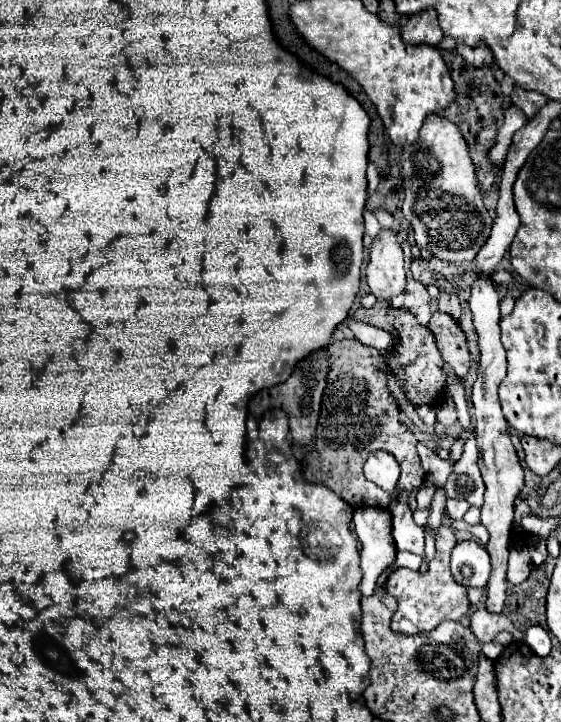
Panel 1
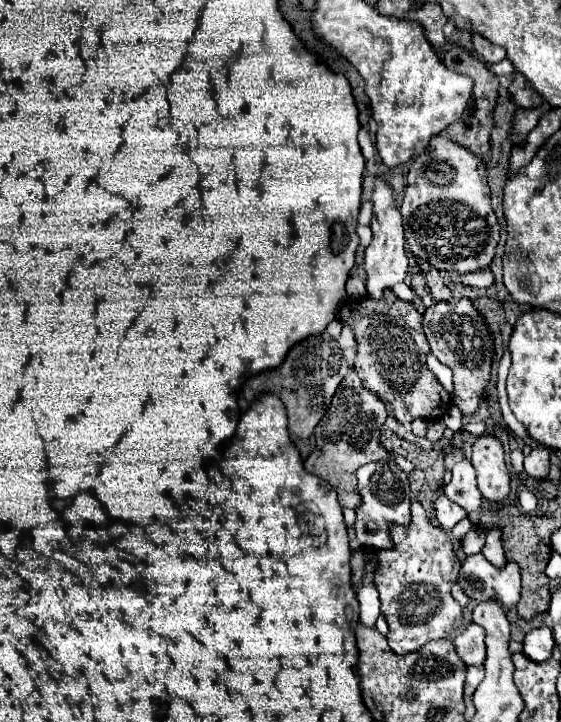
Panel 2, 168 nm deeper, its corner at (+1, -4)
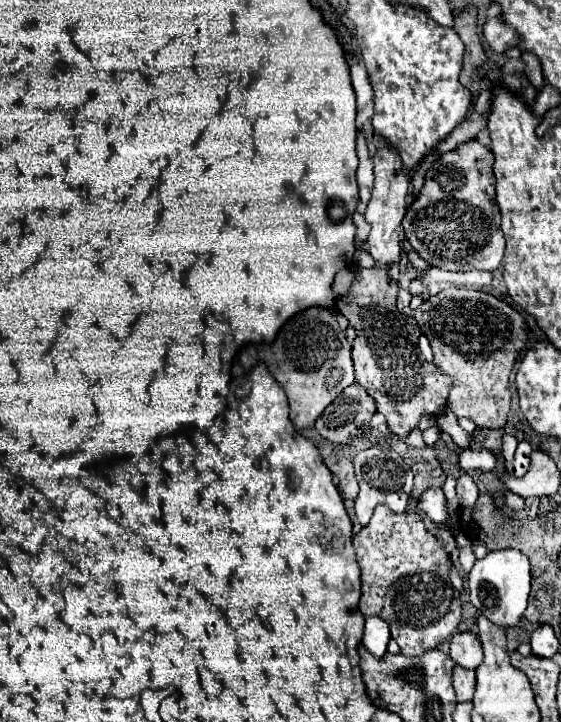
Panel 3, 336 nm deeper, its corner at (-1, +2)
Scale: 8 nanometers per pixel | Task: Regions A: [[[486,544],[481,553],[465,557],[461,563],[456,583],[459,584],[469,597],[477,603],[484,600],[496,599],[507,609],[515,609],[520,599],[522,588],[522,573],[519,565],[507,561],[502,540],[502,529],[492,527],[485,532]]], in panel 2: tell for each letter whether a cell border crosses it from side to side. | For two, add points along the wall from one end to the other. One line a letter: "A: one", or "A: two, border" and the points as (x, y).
A: two, border (481, 553), (498, 568), (508, 561)

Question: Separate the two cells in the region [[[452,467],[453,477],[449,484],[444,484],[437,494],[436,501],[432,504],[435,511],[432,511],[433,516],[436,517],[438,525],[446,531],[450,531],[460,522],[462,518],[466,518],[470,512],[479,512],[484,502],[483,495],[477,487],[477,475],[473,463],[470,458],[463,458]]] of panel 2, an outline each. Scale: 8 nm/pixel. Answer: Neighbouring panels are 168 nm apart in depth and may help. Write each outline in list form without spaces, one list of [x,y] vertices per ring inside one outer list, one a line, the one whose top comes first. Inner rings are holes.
[[[463,458],[452,467],[453,477],[449,484],[444,484],[440,494],[456,502],[467,513],[479,512],[484,502],[483,495],[477,487],[477,475],[470,458]]]
[[[439,493],[436,497],[436,501],[432,504],[432,508],[435,507],[432,514],[436,517],[438,525],[449,532],[462,518],[466,518],[468,513],[459,504],[447,499],[447,496]]]

